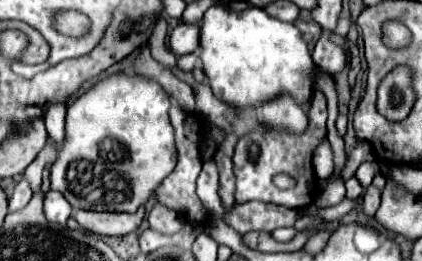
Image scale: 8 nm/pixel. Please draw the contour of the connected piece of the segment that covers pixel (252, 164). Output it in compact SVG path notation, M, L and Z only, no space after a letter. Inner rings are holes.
M323 93L315 95L311 101L311 113L309 113L309 133L305 137L289 137L289 133L277 133L273 129L265 129L259 133L251 133L239 139L233 155L233 171L237 179L237 189L235 189L235 201L245 203L245 201L267 201L267 203L277 203L285 205L289 209L303 209L313 201L313 195L317 191L317 179L313 175L313 149L323 141L327 127L327 99ZM285 173L295 179L295 187L291 189L279 189L273 183L273 177Z

